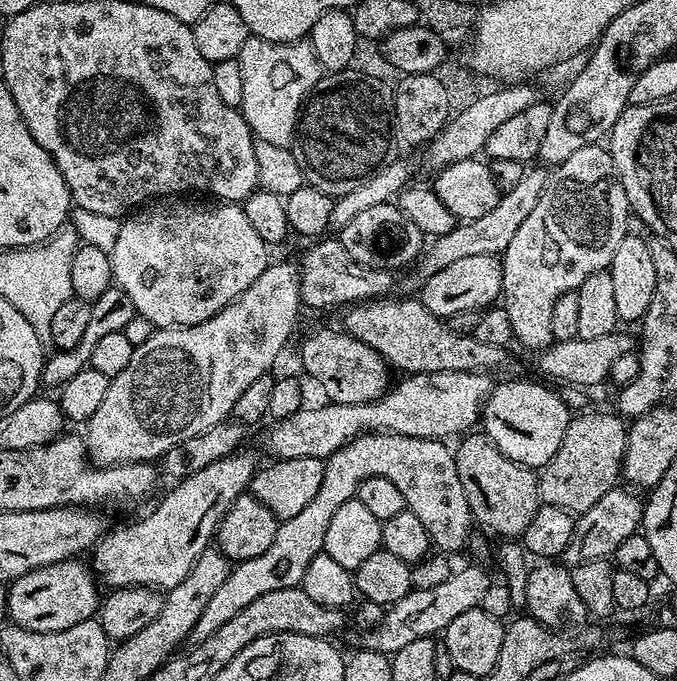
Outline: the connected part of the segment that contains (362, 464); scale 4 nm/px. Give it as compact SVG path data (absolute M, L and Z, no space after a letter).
M368 432L330 454L324 461L322 486L318 486L318 494L314 494L313 501L302 509L302 514L294 514L294 518L283 521L277 527L274 542L270 542L270 547L263 554L239 561L233 567L226 582L222 582L222 586L214 590L210 602L206 602L206 610L202 610L198 622L194 622L194 630L190 630L187 643L195 646L206 642L206 638L210 638L214 630L222 630L222 626L226 626L238 610L250 606L254 598L270 594L270 590L299 588L306 566L310 566L316 555L324 550L330 518L334 518L342 502L355 497L360 483L371 476L390 478L390 482L398 486L405 509L418 514L418 522L426 526L426 534L432 537L433 545L441 553L453 554L459 548L463 549L473 531L474 517L466 502L466 493L462 491L453 449L444 444L447 443L443 439L427 440L393 432Z

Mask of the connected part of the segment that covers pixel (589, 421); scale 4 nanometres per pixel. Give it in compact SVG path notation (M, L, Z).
M584 412L569 419L562 446L558 446L554 458L538 472L543 503L579 514L590 510L602 494L617 487L624 466L628 430L619 415L609 412Z

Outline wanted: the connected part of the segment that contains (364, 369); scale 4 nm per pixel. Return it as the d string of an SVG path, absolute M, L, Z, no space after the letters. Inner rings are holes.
M343 330L337 332L316 332L304 340L300 348L300 364L304 372L325 392L327 399L334 404L357 404L374 402L384 395L390 387L389 364L383 355L364 342L358 342Z

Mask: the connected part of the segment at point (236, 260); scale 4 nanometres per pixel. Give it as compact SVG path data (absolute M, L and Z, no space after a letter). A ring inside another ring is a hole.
M184 198L152 202L133 211L121 223L118 238L110 253L112 278L134 302L136 315L144 316L157 329L189 328L214 318L226 305L238 299L268 269L269 245L258 238L250 218L236 202L187 204Z

